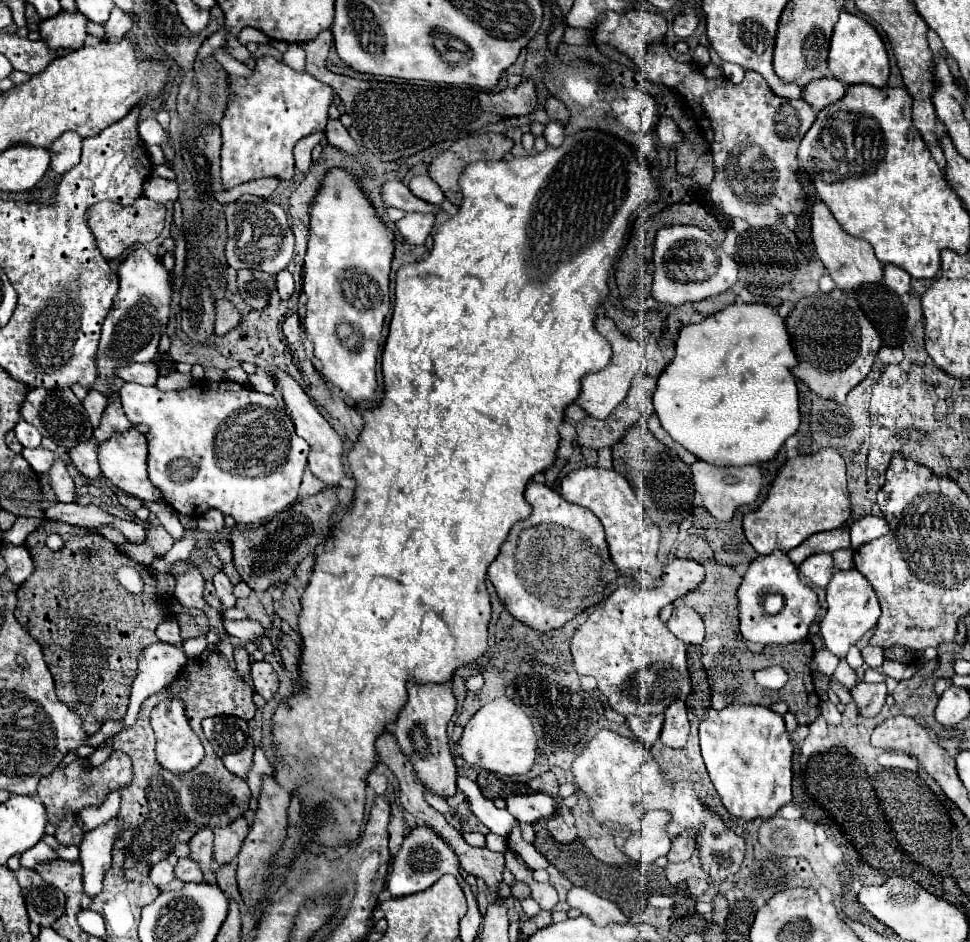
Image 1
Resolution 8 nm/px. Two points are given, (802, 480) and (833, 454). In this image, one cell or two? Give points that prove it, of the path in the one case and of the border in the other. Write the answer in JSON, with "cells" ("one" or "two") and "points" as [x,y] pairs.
{"cells":"one","points":[[820,468]]}

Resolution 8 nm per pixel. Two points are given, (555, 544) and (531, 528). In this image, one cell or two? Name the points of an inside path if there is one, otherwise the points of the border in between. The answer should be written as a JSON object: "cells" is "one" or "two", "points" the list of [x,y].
{"cells":"one","points":[[538,542]]}

